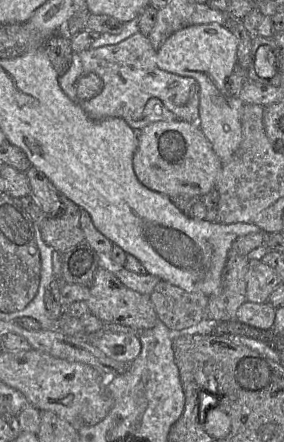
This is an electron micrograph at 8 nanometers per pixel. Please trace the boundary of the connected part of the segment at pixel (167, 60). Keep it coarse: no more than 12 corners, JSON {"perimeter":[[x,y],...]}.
{"perimeter":[[217,23],[173,33],[157,66],[200,86],[198,127],[223,164],[245,104],[226,80],[237,39]]}

